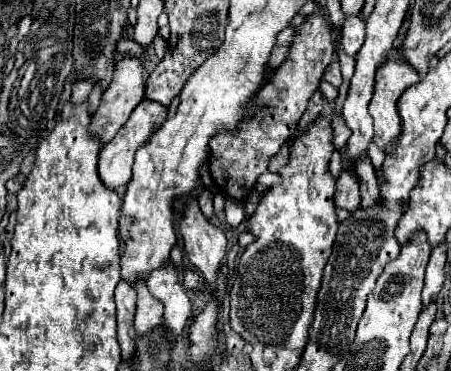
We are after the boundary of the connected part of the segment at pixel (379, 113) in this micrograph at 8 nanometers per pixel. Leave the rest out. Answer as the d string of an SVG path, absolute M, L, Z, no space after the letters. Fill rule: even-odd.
M391 49L387 63L381 67L381 71L377 71L375 93L369 103L369 113L375 119L373 143L383 151L401 133L403 123L397 111L397 101L401 93L419 81L419 75L415 69L395 59L395 51L397 49Z

